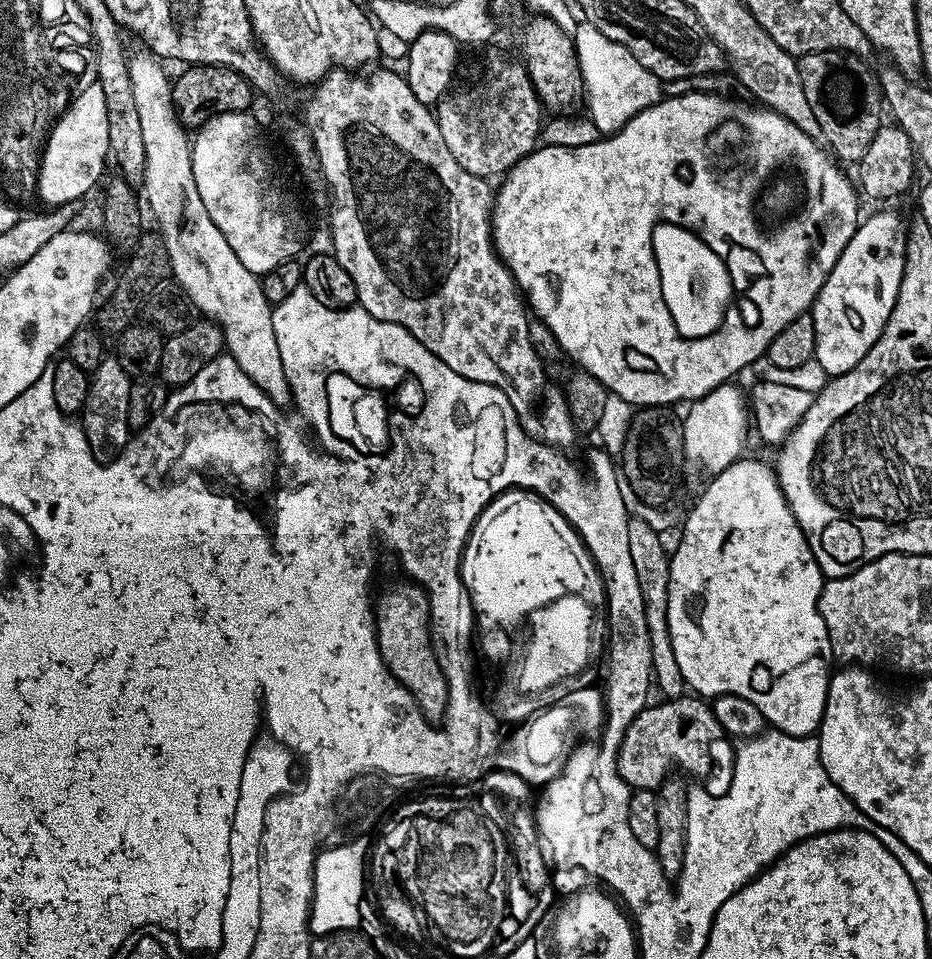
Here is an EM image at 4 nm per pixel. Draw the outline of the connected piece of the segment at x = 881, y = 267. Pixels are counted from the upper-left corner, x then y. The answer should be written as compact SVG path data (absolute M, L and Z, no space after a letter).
M876 212L867 220L868 217L857 224L856 232L850 242L846 242L846 250L842 250L838 262L834 262L834 270L830 270L810 309L816 339L814 359L822 362L822 370L826 370L829 377L841 376L854 370L854 366L858 366L858 362L862 362L864 355L872 349L894 310L894 302L904 277L904 251L908 237L905 217L900 217L896 212Z

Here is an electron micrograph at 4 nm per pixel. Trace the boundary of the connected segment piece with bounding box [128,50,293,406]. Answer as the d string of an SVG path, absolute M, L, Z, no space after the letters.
M147 50L129 55L128 73L134 90L134 106L138 106L138 123L142 126L142 146L146 146L142 196L165 240L175 283L188 297L191 307L222 330L227 355L238 362L249 381L274 403L291 405L292 391L286 370L282 370L278 338L274 338L273 305L268 303L262 290L261 277L242 266L222 230L206 214L202 194L198 194L194 182L190 136L172 105L173 81L165 65Z

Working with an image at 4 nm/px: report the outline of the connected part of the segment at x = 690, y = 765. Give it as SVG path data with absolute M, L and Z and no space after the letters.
M696 694L664 698L659 702L661 704L654 705L653 703L651 706L645 706L634 717L630 726L626 726L626 734L618 746L616 755L618 774L633 790L637 788L658 789L664 780L673 775L672 768L681 768L682 771L689 772L692 776L704 776L712 768L712 739L718 736L718 732L715 727L712 727L716 724L716 716L712 713L711 707Z

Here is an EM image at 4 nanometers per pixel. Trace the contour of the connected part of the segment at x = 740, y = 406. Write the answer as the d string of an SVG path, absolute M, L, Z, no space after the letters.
M735 383L719 384L710 394L687 405L688 413L683 413L684 454L705 472L705 477L717 476L726 466L741 459L744 443L750 436L750 408L746 396L735 388Z

